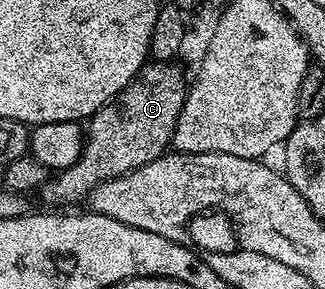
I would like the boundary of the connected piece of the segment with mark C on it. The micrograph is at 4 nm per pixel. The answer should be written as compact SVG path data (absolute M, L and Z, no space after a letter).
M149 62L137 71L137 77L114 100L89 117L79 162L46 180L39 196L57 204L77 200L80 196L82 199L103 181L119 178L164 156L172 145L187 91L187 76L185 80L179 65L177 62Z

